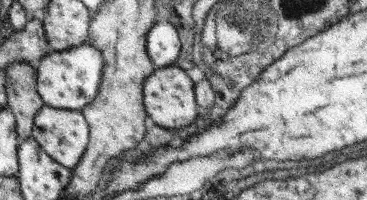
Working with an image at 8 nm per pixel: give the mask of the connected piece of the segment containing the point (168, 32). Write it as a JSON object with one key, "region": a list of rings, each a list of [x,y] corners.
{"region":[[[156,22],[146,34],[146,52],[156,68],[174,64],[180,48],[178,31],[168,22]]]}

